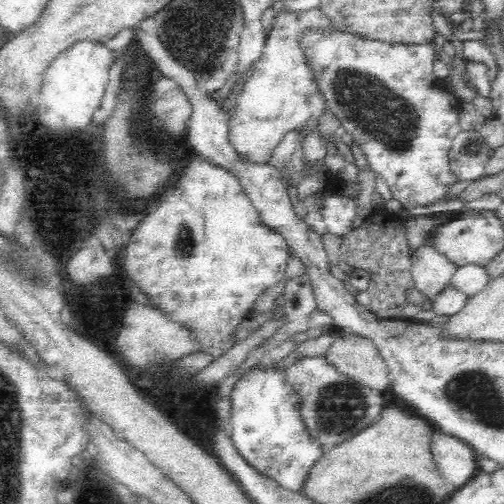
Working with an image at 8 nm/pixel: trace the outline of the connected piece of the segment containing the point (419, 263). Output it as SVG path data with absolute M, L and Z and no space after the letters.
M428 241L410 259L413 288L426 298L424 302L433 303L440 292L450 286L458 266L440 256Z

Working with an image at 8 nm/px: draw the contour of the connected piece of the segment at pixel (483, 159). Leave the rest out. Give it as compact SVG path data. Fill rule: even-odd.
M476 130L457 134L448 153L449 169L457 180L470 183L484 177L490 160L488 149L488 143Z

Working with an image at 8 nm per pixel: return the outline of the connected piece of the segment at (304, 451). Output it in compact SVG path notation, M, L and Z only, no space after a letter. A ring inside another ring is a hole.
M271 365L258 366L252 374L244 373L233 388L230 422L234 428L231 438L238 448L241 456L251 465L256 467L260 473L268 475L288 490L294 492L300 490L306 473L320 458L320 447L312 440L302 426L302 420L298 414L297 396L290 387L284 386L281 381L282 372L276 372Z

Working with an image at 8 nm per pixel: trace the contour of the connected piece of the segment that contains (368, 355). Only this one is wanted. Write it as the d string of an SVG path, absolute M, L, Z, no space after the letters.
M341 333L323 355L338 372L368 388L384 392L391 386L387 364L369 338L356 333Z

